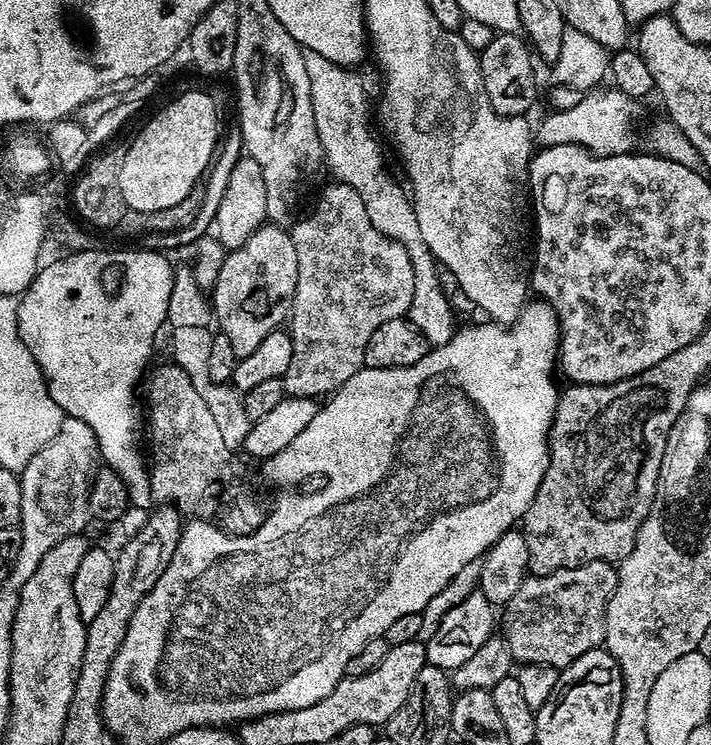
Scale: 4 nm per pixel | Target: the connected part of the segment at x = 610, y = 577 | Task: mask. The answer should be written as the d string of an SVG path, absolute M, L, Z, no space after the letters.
M595 560L545 576L525 578L514 598L502 608L502 635L513 661L517 665L545 664L562 669L582 658L582 654L601 647L606 630L604 615L616 589L617 571L615 563Z

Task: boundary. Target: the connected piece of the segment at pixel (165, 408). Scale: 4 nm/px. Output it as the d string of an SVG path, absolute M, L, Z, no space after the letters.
M168 362L155 370L148 386L148 400L144 404L148 439L152 446L149 476L153 499L160 504L171 503L183 515L212 520L212 492L216 492L212 480L216 480L216 472L220 472L220 456L233 456L234 452L225 445L211 411L194 388L190 376L175 362Z

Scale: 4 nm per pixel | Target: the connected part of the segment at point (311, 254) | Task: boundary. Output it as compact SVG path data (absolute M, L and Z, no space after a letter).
M332 182L329 185L329 188L317 198L312 213L302 218L300 216L290 228L294 251L298 254L298 286L294 290L290 309L290 325L292 324L290 335L294 346L294 355L290 358L290 370L286 370L282 379L285 393L298 398L327 398L337 392L350 378L354 378L354 374L358 374L358 370L364 367L364 355L366 346L370 342L370 334L374 334L374 330L378 330L378 326L382 326L382 322L390 322L399 316L407 317L408 307L414 296L414 268L404 247L390 238L386 238L386 234L374 230L374 222L370 222L370 214L366 214L366 205L362 203L362 198L358 198L358 190L339 182Z

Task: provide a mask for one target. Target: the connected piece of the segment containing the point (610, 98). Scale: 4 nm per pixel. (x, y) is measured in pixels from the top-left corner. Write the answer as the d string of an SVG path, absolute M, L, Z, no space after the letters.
M609 87L609 92L592 90L579 97L577 104L564 108L561 112L552 112L534 128L534 140L540 148L549 148L559 144L577 144L587 148L594 156L623 156L633 151L632 143L636 140L636 108L637 101L631 96L622 94L616 87Z

